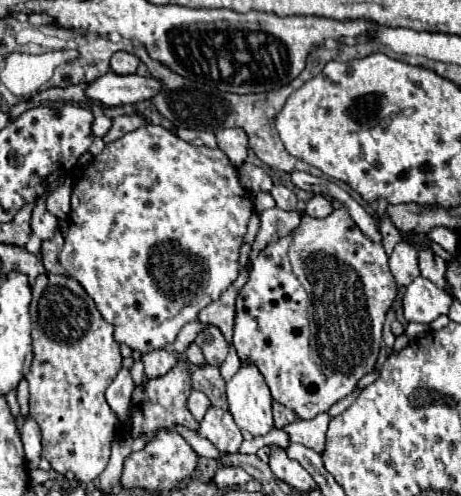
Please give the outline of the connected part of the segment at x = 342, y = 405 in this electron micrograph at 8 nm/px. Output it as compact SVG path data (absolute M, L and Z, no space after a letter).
M353 390L347 398L343 398L343 400L339 400L339 404L335 404L335 406L331 406L329 408L329 416L337 416L337 414L341 414L341 412L345 412L349 406L351 406L351 402L357 398L357 394L359 394L359 390Z

